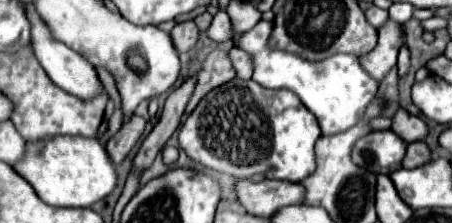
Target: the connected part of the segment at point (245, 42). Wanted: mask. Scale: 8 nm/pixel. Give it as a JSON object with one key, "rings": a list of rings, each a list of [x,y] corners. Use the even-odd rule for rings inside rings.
{"rings":[[[260,20],[250,32],[242,34],[234,46],[246,50],[254,58],[254,76],[264,88],[288,88],[292,90],[302,104],[316,116],[322,128],[322,136],[332,136],[344,132],[360,122],[366,106],[378,92],[378,82],[358,66],[358,56],[354,54],[334,54],[322,62],[308,62],[298,56],[286,54],[282,50],[270,50],[268,38],[272,32],[272,22]]]}

